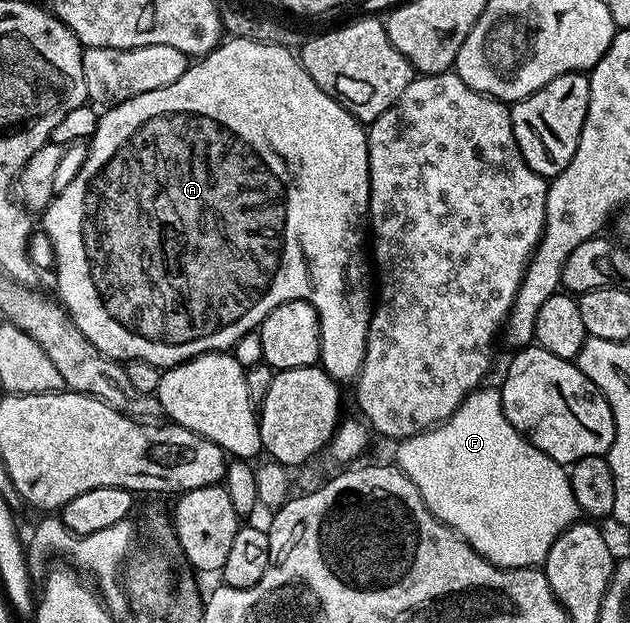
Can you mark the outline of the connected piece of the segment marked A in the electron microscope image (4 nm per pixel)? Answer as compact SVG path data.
M232 37L222 40L221 44L211 52L204 54L198 63L190 64L175 83L167 87L159 87L155 91L143 91L143 95L135 95L126 101L120 101L115 106L106 108L98 116L97 126L92 137L88 138L87 146L89 150L85 153L85 158L81 161L81 166L77 169L77 174L66 183L60 186L59 192L49 202L49 206L43 211L45 217L45 233L49 236L49 245L53 248L53 257L57 260L57 293L61 305L68 310L69 318L78 325L79 331L83 333L95 345L95 347L105 357L110 357L116 362L128 363L130 361L146 361L158 367L168 367L170 365L182 365L185 361L191 360L204 353L220 353L232 350L233 344L245 333L252 333L260 326L265 317L274 309L288 301L310 301L317 309L317 317L321 321L321 360L326 373L329 373L334 381L344 383L352 382L356 378L357 372L361 369L363 355L367 347L367 331L369 321L373 317L375 308L375 285L369 282L371 277L371 265L367 260L367 249L357 245L357 228L369 215L369 135L366 126L355 118L341 106L337 98L327 95L307 75L307 71L301 66L300 60L295 56L292 48L285 48L281 45L270 45L263 41L252 41L251 39Z

